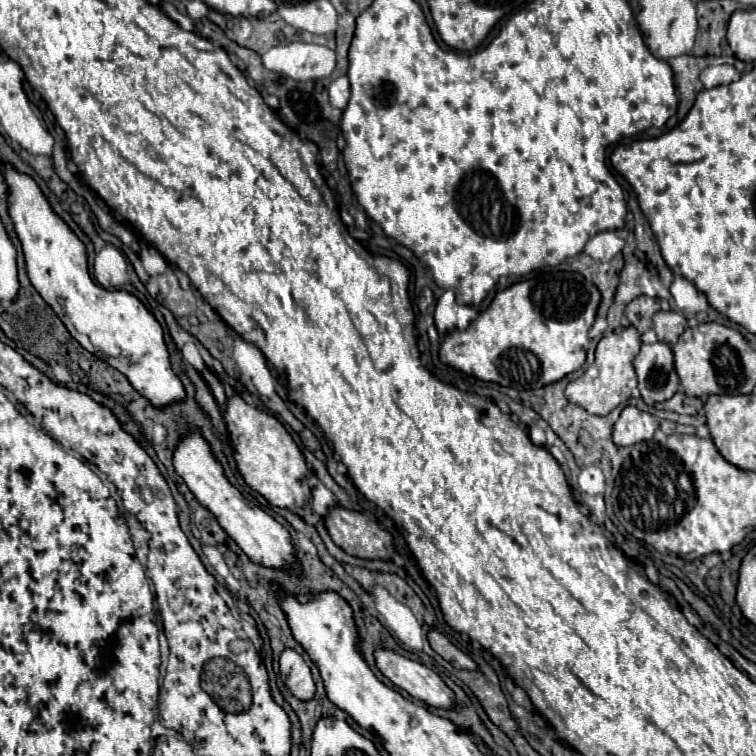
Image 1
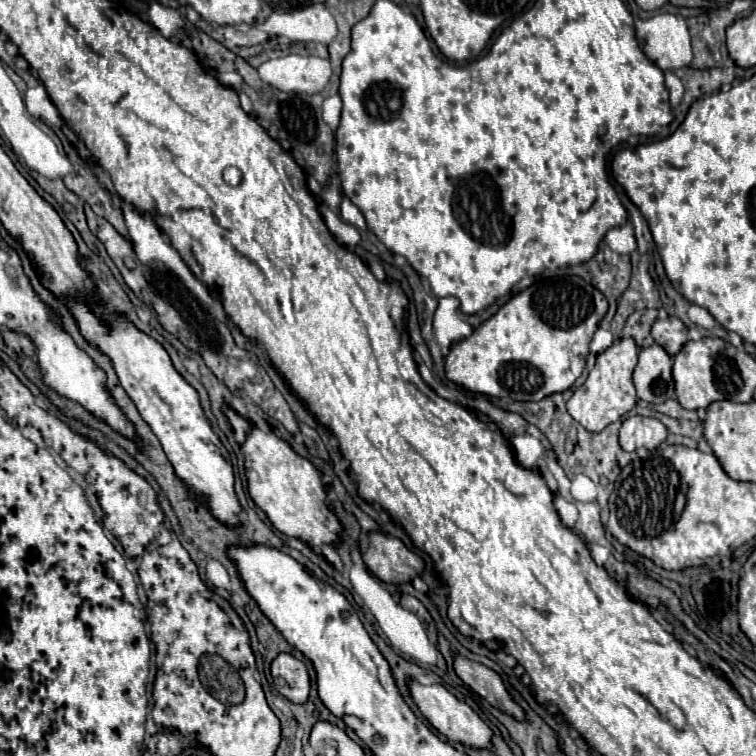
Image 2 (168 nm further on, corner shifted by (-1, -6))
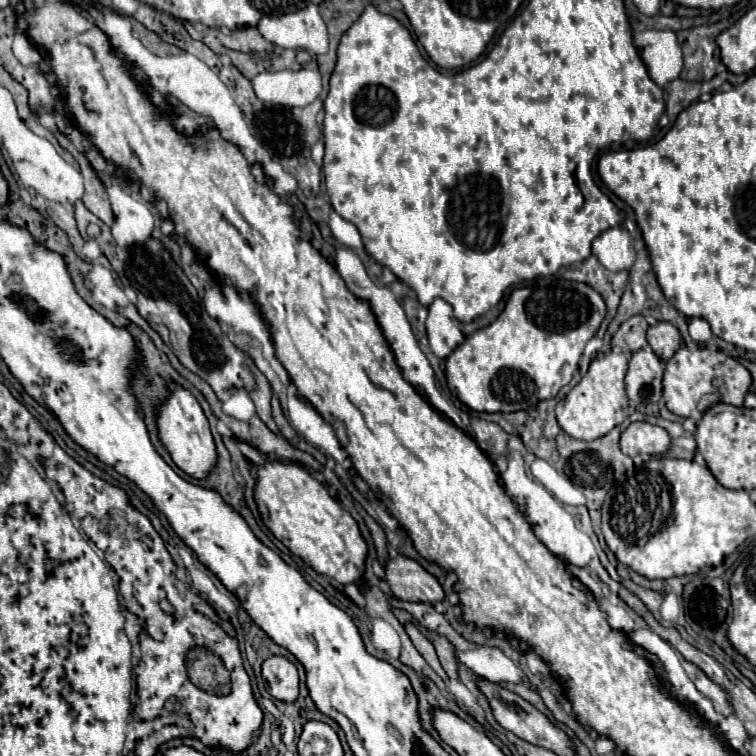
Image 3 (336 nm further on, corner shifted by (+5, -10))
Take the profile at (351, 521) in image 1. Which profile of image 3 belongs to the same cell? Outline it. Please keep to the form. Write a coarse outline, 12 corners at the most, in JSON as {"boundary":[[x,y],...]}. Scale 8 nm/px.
{"boundary":[[388,558],[384,580],[400,600],[434,604],[438,580],[416,560]]}

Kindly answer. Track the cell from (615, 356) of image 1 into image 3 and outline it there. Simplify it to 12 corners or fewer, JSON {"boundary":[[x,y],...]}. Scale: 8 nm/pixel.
{"boundary":[[622,352],[594,358],[556,406],[558,424],[596,440],[628,418]]}

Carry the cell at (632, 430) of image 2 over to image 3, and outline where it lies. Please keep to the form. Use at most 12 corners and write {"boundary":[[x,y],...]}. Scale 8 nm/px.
{"boundary":[[632,422],[620,436],[628,456],[662,454],[670,446],[664,428]]}

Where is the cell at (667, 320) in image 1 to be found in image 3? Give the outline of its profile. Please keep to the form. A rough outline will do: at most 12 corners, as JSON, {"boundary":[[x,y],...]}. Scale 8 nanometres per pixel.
{"boundary":[[670,322],[648,328],[650,348],[668,362],[682,342]]}

